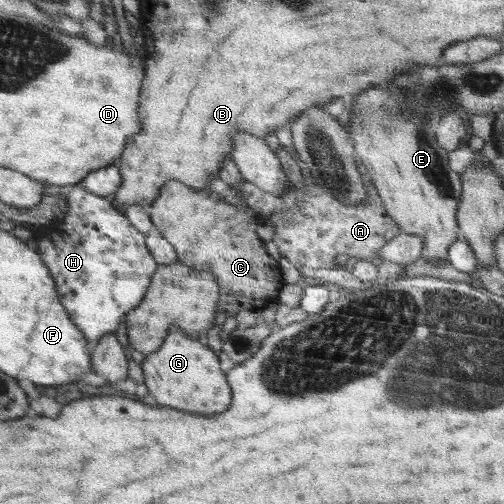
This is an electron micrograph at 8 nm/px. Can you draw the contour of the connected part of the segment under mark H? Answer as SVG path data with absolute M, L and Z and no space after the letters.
M69 188L66 216L62 222L46 226L42 238L34 238L38 254L54 279L58 300L70 320L87 337L90 348L103 336L116 332L122 316L132 311L144 298L158 264L144 244L144 234L134 228L127 216L112 208L108 197Z

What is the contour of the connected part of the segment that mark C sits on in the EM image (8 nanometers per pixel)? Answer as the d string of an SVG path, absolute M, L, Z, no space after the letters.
M169 180L161 188L160 194L149 208L149 217L153 226L165 238L176 251L177 259L184 265L204 272L214 272L218 280L222 280L222 298L219 308L222 314L234 316L242 310L262 309L270 302L276 302L276 296L284 284L280 274L279 262L268 256L264 242L256 236L256 223L258 218L250 210L235 207L228 204L224 197L212 192L209 188L197 190L182 184L177 180Z

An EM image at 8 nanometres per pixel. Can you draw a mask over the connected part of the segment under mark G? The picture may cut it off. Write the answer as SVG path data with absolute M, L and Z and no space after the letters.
M174 328L174 332L170 332L170 340L166 340L166 344L162 344L158 352L146 356L146 360L142 362L142 370L148 392L162 406L212 416L224 412L232 402L230 386L224 372L220 370L218 356L204 344L190 340L180 328Z

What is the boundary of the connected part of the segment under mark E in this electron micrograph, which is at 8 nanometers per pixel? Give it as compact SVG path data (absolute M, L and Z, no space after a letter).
M388 84L386 90L382 90L380 86L370 87L354 96L349 116L352 124L347 126L350 127L350 136L354 136L353 141L356 144L358 158L363 166L368 168L368 170L364 168L364 171L374 180L373 187L377 189L388 214L400 225L401 232L423 238L420 257L424 260L430 263L446 261L449 248L455 243L456 234L458 234L456 206L458 206L463 186L460 186L460 176L448 168L448 149L437 140L434 124L428 124L426 118L424 120L418 118L418 114L386 116L386 114L402 114L398 106L402 100L404 100L402 90L394 84Z

